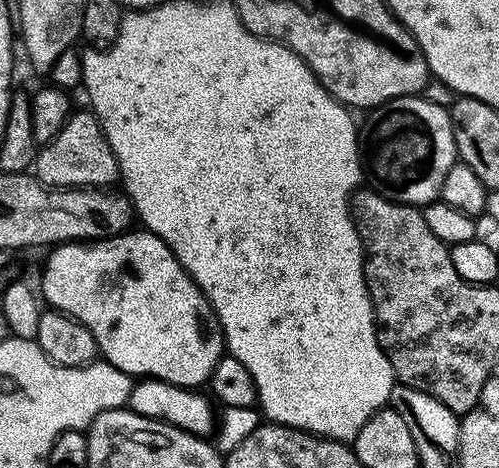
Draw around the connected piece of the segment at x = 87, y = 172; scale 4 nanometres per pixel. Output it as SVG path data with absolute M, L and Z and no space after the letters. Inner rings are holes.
M76 110L65 121L61 133L53 141L38 148L33 164L33 174L39 182L52 189L70 189L72 187L112 186L119 179L119 163L113 149L99 124L99 118L90 110Z

